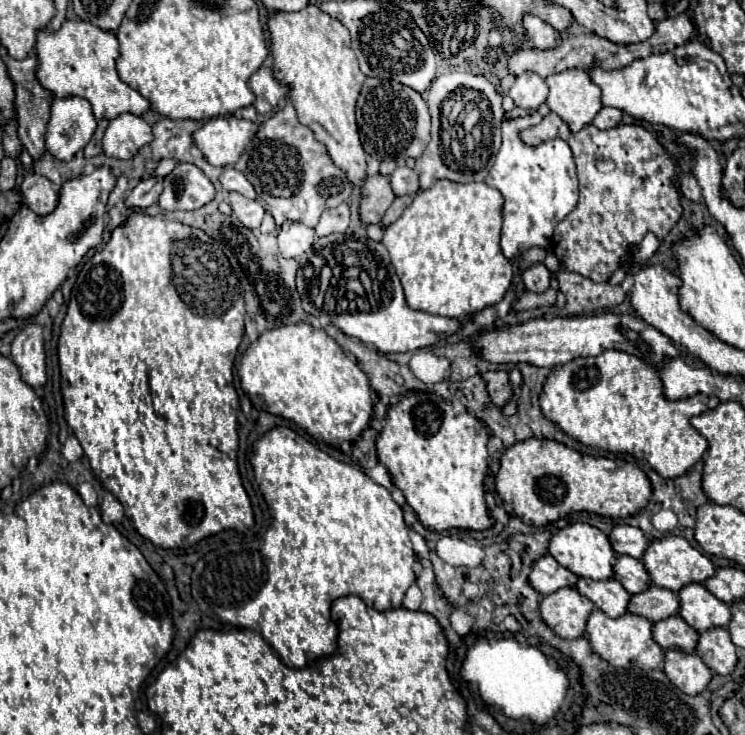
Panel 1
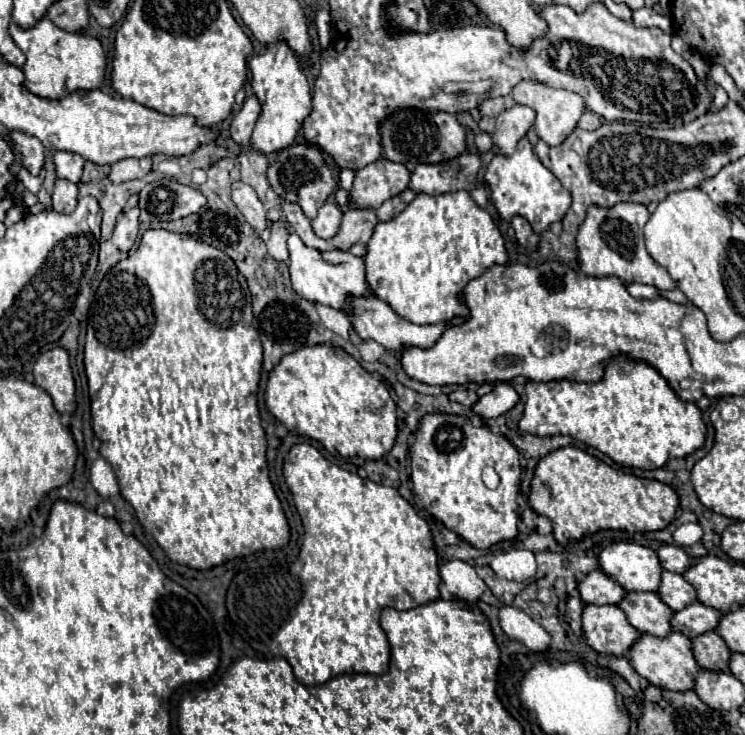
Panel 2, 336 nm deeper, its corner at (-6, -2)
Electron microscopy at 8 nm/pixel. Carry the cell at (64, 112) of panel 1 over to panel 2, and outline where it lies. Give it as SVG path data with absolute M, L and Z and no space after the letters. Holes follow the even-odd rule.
M56 151L54 165L56 165L56 175L60 179L68 179L72 183L78 183L82 177L84 159L76 153L70 153L70 151Z

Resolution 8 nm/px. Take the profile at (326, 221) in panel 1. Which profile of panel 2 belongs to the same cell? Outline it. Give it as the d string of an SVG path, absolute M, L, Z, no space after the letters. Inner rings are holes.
M324 203L318 211L318 217L312 221L312 229L320 239L332 239L340 231L342 211L334 203Z

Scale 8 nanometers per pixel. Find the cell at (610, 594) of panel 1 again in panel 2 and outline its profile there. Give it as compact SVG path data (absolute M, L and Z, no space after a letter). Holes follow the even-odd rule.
M628 591L618 607L626 613L628 623L640 633L666 637L672 631L668 623L668 615L672 615L672 609L664 605L656 593Z

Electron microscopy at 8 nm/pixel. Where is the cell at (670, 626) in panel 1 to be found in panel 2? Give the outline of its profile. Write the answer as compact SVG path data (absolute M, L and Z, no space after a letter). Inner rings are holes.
M706 631L692 639L694 659L702 669L710 671L728 671L728 647L724 647L724 639L714 631Z

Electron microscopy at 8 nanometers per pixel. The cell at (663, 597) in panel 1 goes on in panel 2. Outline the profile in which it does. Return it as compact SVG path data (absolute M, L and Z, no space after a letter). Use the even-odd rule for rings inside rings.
M694 601L690 605L686 605L680 611L674 611L670 625L674 631L684 633L686 637L694 639L696 635L710 631L716 627L716 623L720 621L720 611L702 605L700 601Z

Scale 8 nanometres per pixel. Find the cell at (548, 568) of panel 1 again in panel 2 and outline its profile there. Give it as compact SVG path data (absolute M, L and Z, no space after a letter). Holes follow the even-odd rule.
M594 569L584 579L580 579L578 591L584 603L594 603L594 605L606 605L606 603L618 605L626 593L624 587L620 587L616 581L604 575L600 569Z

